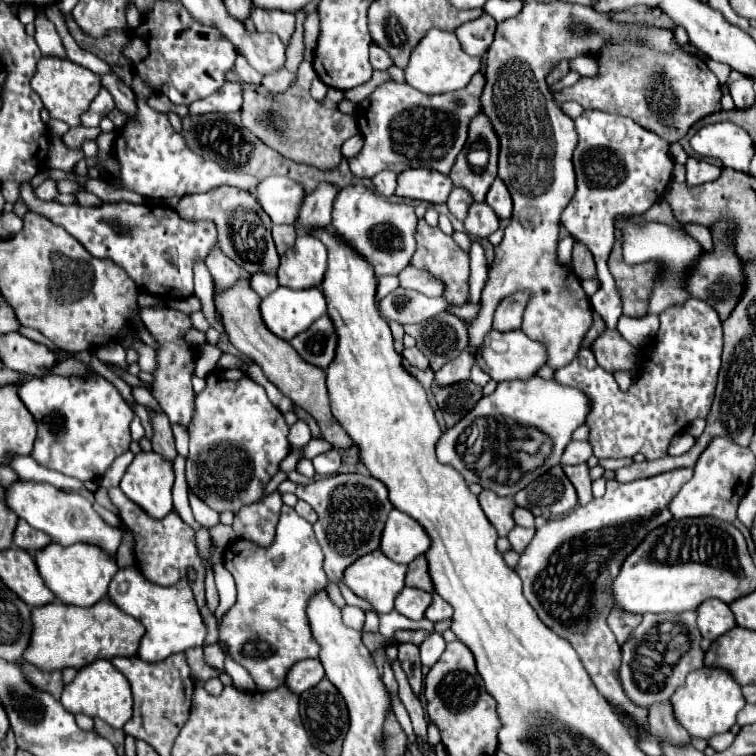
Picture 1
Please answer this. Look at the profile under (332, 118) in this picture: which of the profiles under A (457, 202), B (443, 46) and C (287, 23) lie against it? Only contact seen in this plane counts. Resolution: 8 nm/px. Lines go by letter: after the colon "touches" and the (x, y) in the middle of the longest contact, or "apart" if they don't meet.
A: apart
B: apart
C: apart

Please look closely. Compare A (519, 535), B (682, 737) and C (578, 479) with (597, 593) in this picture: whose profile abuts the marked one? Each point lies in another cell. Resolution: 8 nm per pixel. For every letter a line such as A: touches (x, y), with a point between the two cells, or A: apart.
A: touches (529, 543)
B: touches (648, 722)
C: touches (587, 503)

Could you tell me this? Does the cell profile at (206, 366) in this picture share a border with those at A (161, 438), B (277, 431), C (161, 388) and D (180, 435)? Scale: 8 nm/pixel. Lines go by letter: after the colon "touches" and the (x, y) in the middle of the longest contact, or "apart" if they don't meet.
A: apart
B: touches (210, 372)
C: touches (195, 362)
D: apart

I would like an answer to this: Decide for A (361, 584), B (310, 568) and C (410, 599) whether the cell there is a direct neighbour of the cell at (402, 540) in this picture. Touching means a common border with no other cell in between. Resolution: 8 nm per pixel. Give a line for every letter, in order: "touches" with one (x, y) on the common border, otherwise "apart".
A: touches (391, 559)
B: apart
C: apart

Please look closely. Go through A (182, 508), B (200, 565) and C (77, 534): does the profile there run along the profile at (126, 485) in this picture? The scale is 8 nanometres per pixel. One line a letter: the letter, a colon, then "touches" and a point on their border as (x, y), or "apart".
A: touches (172, 485)
B: touches (142, 507)
C: apart

